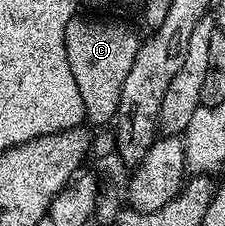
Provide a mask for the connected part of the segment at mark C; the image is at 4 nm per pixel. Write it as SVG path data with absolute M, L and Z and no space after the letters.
M82 16L73 17L71 18L69 24L66 25L66 30L65 30L66 56L67 56L67 59L69 60L70 71L73 72L73 78L77 80L77 88L78 88L78 92L80 92L81 94L84 117L86 118L86 121L89 124L91 122L93 124L107 123L108 125L109 123L112 123L114 121L115 114L119 110L121 87L123 84L125 84L125 79L127 76L129 76L129 72L132 71L133 62L134 60L136 60L137 52L139 51L139 47L141 45L141 38L138 38L136 32L129 25L123 23L126 21L123 21L122 19L98 18L95 16L87 16L87 17L91 17L91 18L82 18Z

